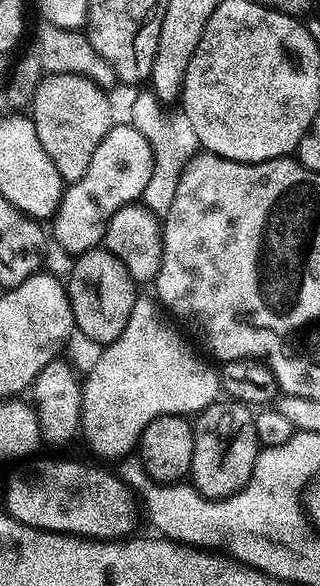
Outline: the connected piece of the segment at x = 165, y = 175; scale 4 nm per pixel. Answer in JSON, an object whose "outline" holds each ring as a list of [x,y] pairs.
{"outline":[[[143,89],[133,101],[131,111],[127,115],[128,122],[135,127],[143,137],[147,138],[152,149],[152,173],[147,181],[147,186],[141,194],[142,206],[148,208],[157,218],[163,219],[171,211],[171,204],[175,199],[175,192],[181,181],[181,174],[185,170],[188,160],[198,152],[200,143],[183,113],[169,116],[164,111],[164,106],[158,101],[152,90]]]}

